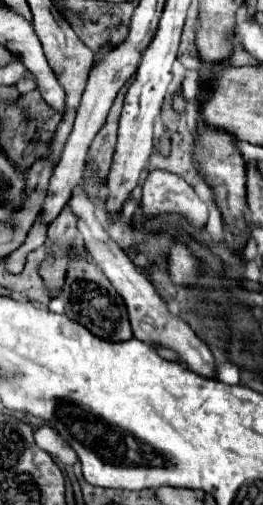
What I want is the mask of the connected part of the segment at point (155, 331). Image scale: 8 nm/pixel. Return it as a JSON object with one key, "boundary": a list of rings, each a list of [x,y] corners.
{"boundary":[[[75,185],[71,191],[71,199],[69,199],[69,207],[73,211],[73,215],[77,217],[77,229],[81,233],[83,245],[89,251],[91,259],[95,261],[95,265],[109,277],[111,285],[119,291],[119,295],[125,299],[127,311],[129,311],[129,321],[133,327],[133,335],[135,339],[143,341],[143,343],[155,343],[171,347],[177,351],[177,355],[181,355],[181,359],[187,363],[187,367],[191,371],[195,371],[197,375],[205,377],[205,379],[217,379],[215,375],[215,357],[211,353],[211,349],[195,335],[195,331],[177,315],[173,315],[167,309],[167,303],[157,295],[155,287],[147,281],[147,277],[135,267],[135,263],[117,247],[117,243],[107,235],[105,227],[101,225],[101,221],[95,217],[95,207],[91,203],[91,199],[87,197],[87,193],[81,189],[81,185]]]}

